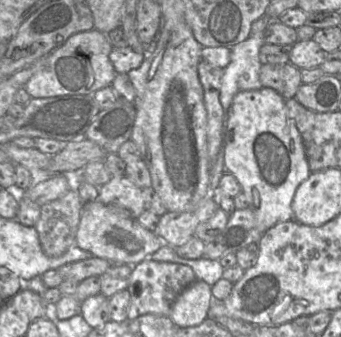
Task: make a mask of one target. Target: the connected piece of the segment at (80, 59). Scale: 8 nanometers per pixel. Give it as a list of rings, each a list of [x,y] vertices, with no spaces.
[[[93,28],[70,36],[45,58],[37,60],[37,69],[24,88],[34,98],[66,95],[93,95],[99,89],[110,86],[116,72],[109,59],[113,46],[108,36]]]

